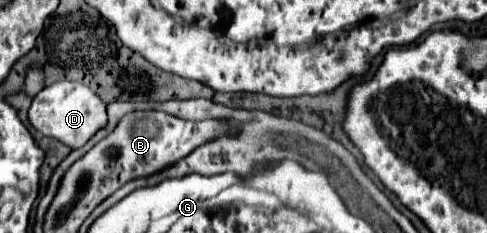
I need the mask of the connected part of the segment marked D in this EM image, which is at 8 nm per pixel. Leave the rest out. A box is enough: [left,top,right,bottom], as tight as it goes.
[28,81,106,149]

